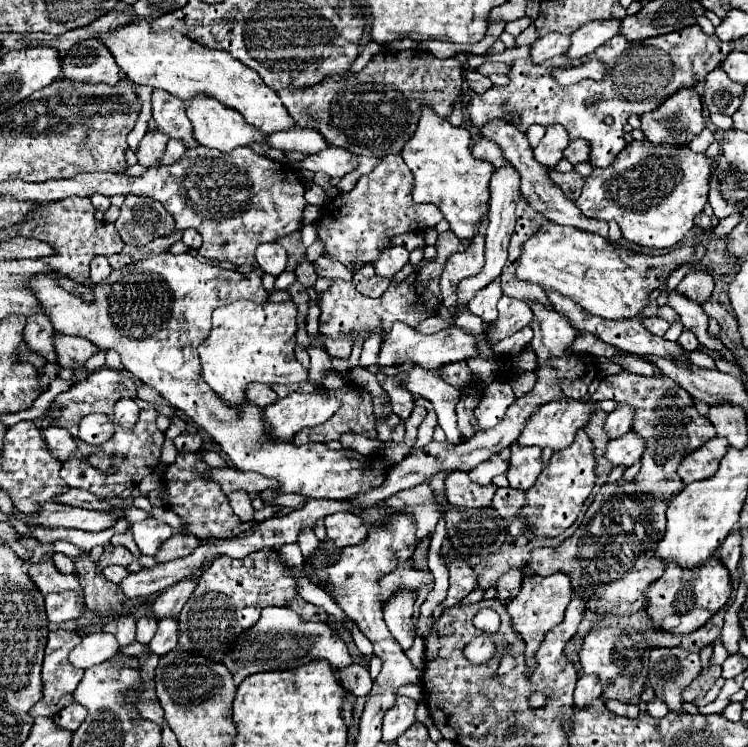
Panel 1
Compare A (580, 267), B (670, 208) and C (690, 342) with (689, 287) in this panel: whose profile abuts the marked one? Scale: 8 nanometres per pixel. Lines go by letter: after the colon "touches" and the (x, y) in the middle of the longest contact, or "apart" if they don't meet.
A: touches (701, 269)
B: apart
C: apart

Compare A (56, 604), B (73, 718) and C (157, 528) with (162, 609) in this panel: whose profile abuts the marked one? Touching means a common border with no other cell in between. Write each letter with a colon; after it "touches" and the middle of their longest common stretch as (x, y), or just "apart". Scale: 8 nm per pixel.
A: apart
B: apart
C: apart

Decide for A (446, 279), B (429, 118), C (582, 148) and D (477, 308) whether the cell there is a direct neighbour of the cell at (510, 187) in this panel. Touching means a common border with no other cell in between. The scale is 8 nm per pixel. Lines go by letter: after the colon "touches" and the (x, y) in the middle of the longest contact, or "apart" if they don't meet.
A: touches (481, 267)
B: touches (489, 192)
C: apart
D: touches (481, 289)

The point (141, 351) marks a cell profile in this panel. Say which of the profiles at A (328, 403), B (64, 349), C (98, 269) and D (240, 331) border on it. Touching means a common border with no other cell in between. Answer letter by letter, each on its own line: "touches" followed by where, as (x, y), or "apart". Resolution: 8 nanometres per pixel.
A: touches (276, 440)
B: touches (79, 336)
C: touches (102, 280)
D: touches (205, 339)

